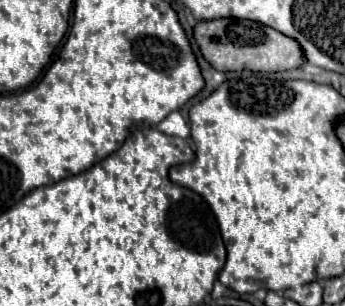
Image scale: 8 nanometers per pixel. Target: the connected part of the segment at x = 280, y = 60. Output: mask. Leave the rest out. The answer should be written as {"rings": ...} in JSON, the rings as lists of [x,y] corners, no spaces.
{"rings":[[[220,18],[210,22],[198,22],[198,26],[194,28],[194,36],[204,58],[220,72],[230,72],[230,70],[284,72],[284,70],[294,70],[306,64],[306,58],[302,54],[302,46],[298,44],[298,40],[252,20]]]}

